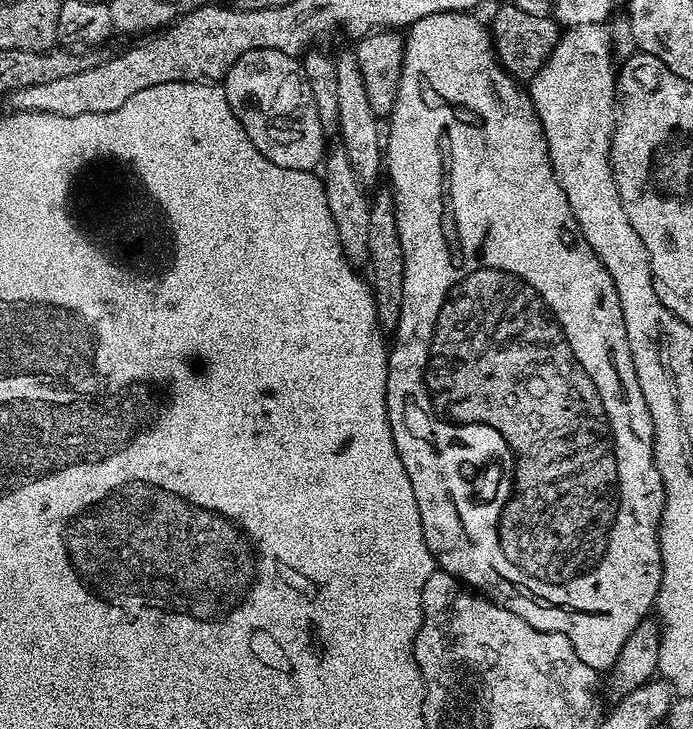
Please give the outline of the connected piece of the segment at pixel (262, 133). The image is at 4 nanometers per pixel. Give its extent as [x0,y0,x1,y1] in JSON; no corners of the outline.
[222,50,326,172]

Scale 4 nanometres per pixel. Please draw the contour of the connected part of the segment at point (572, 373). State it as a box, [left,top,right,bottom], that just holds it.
[386,12,664,670]

